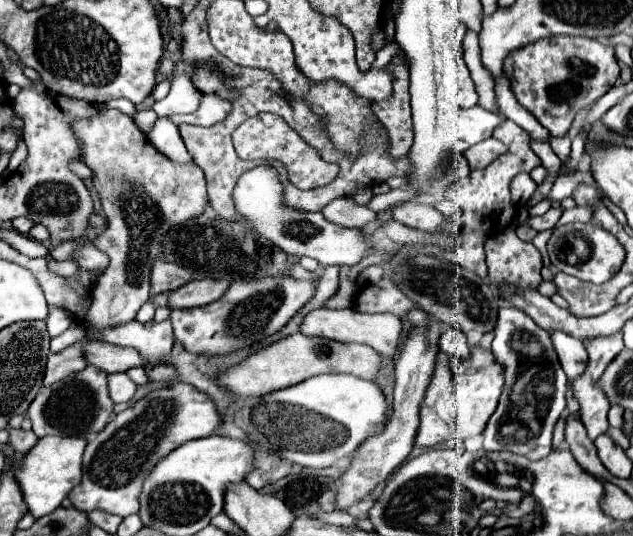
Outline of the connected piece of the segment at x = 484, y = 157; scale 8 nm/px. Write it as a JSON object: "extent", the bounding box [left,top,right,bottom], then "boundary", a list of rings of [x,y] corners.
{"extent":[465,138,507,168],"boundary":[[[487,138],[465,152],[465,158],[471,162],[471,168],[485,168],[501,154],[507,152],[507,146],[495,138]]]}

